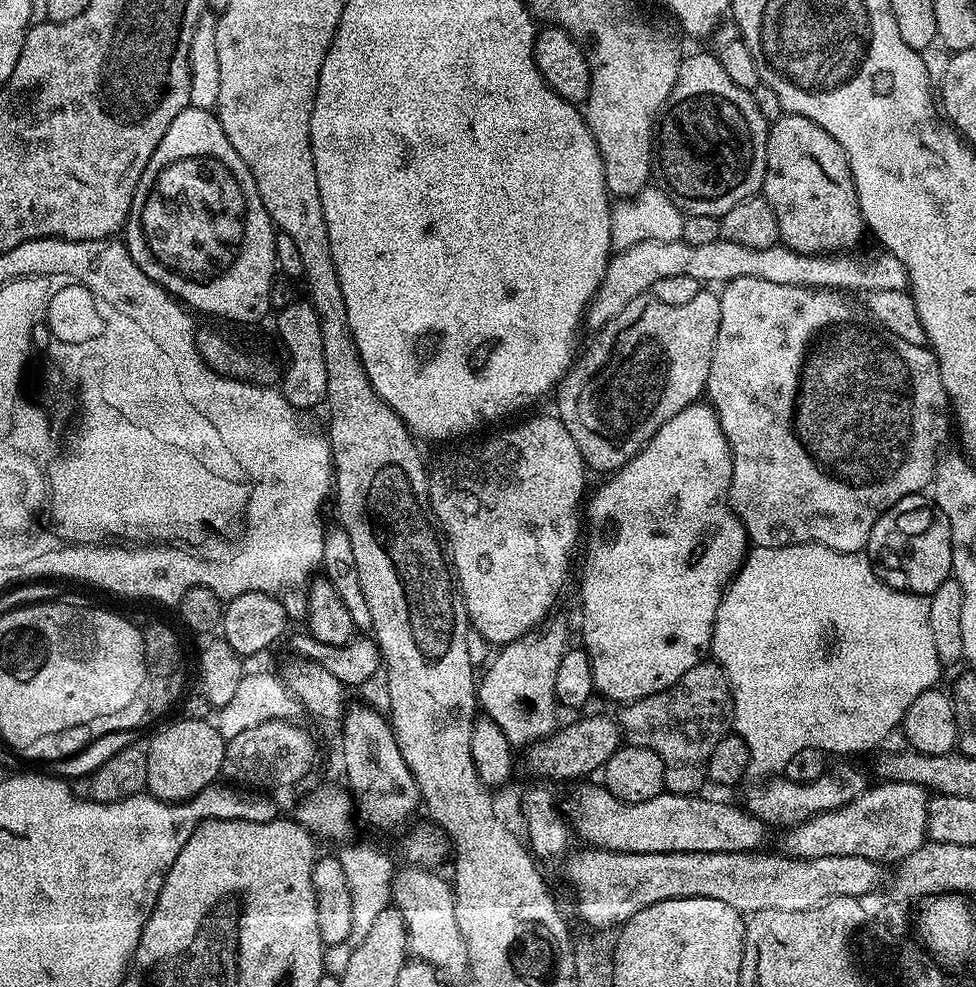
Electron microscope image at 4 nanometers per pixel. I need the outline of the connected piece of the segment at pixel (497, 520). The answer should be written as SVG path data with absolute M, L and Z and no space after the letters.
M549 414L549 416L532 416L529 420L524 420L521 424L516 424L513 428L508 428L505 432L500 432L497 436L488 436L485 440L480 440L477 444L468 444L465 448L452 448L449 452L444 452L436 461L431 461L430 464L430 475L428 477L428 497L432 503L432 513L436 515L436 523L438 525L439 531L442 533L443 539L446 541L447 551L450 553L450 564L454 569L454 575L458 585L458 591L461 596L464 597L464 608L468 611L468 622L469 625L484 640L489 640L490 643L496 644L495 646L505 646L507 644L515 644L521 638L527 637L528 631L531 628L536 628L544 619L548 616L548 611L556 604L556 599L560 596L560 591L564 588L564 583L568 580L568 563L572 560L572 551L576 548L576 539L581 539L582 536L582 501L585 499L584 496L584 472L586 473L586 465L582 454L578 450L578 446L574 446L574 438L570 438L570 430L566 430L566 426L560 421L559 416L555 414Z

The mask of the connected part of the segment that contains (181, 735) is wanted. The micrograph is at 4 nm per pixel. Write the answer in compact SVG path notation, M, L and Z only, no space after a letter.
M204 718L179 719L166 725L146 745L147 791L170 804L193 800L206 786L217 783L224 770L226 741L215 723Z

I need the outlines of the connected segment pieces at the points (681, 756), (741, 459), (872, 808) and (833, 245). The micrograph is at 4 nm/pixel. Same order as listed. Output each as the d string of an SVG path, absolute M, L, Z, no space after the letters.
M701 662L686 674L682 674L682 678L674 686L646 698L638 698L623 705L619 711L621 737L634 746L654 750L654 754L662 758L665 789L677 796L696 794L703 789L700 787L706 784L708 763L710 754L714 754L714 746L718 746L718 742L722 742L722 738L729 735L732 724L732 687L728 685L728 675L725 674L723 666L715 662Z
M745 276L728 281L719 293L718 338L710 362L706 396L711 407L716 409L716 416L728 440L728 449L732 452L732 487L728 490L727 499L743 522L749 541L758 548L821 544L835 552L863 553L868 546L870 530L874 530L874 522L878 522L882 513L890 510L894 502L923 493L931 485L936 475L940 443L948 436L950 401L942 386L940 364L932 349L906 342L898 338L898 334L891 333L864 316L863 320L850 305L834 296L837 295L826 290L775 284L762 278Z
M881 781L876 784L874 787L872 785L867 787L862 794L858 794L858 798L846 802L841 808L812 816L806 822L787 829L783 833L783 855L805 860L806 858L834 858L838 854L850 854L877 862L882 862L882 859L887 858L892 864L903 860L920 848L925 843L927 835L927 791L922 787L914 786L913 783Z
M785 114L771 121L762 195L774 210L784 247L804 256L844 254L866 236L844 147L810 118Z

